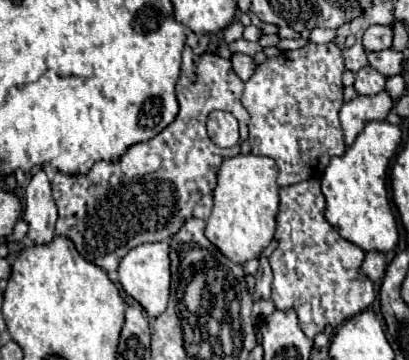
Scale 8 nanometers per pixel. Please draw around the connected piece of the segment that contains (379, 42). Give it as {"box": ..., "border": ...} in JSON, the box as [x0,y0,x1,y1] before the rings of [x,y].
{"box":[363,25,393,51],"border":[[[371,25],[363,35],[363,47],[367,51],[383,51],[393,43],[393,29],[389,25]]]}

